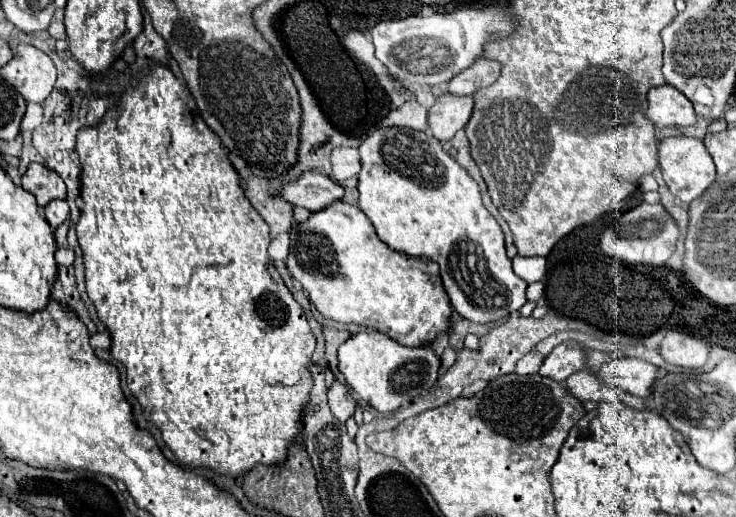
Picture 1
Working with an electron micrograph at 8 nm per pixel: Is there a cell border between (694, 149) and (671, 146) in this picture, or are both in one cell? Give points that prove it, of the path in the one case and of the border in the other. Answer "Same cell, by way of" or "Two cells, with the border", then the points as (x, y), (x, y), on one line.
Same cell, by way of (694, 147)

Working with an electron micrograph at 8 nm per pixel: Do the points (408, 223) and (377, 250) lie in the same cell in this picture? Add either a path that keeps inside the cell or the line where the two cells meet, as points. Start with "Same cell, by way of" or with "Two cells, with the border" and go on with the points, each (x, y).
Two cells, with the border (362, 211), (369, 217), (370, 222), (373, 222), (374, 230), (376, 230), (379, 239), (393, 251), (398, 251), (411, 257), (429, 258)

